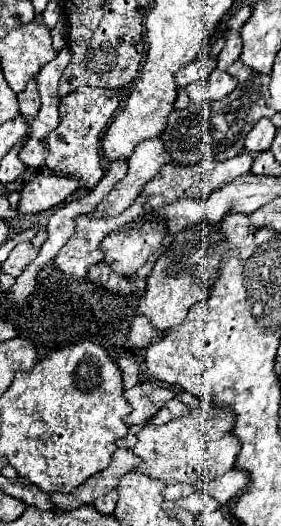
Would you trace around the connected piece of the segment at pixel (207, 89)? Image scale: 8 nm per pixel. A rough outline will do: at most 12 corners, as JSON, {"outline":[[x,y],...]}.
{"outline":[[227,71],[187,85],[191,101],[221,99],[237,87]]}

